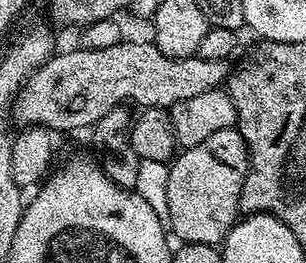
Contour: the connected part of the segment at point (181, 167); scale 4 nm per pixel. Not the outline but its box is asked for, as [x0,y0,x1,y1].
[168,127,250,247]

